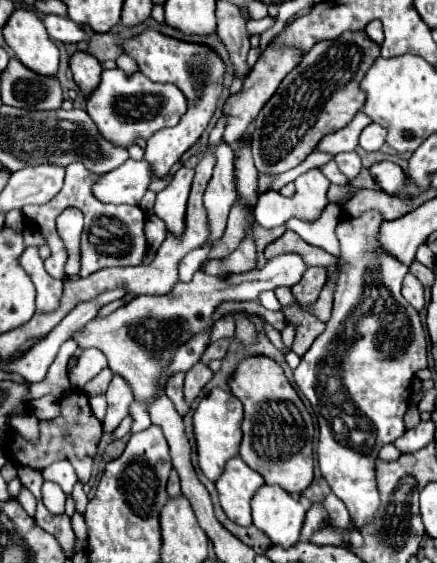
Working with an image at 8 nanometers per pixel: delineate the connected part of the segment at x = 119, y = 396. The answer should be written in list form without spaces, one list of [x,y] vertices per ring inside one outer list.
[[[114,374],[110,388],[106,390],[106,400],[108,400],[108,412],[102,422],[102,428],[104,428],[104,432],[112,432],[122,422],[122,418],[128,414],[128,408],[134,402],[130,384],[126,384],[126,380],[122,380],[122,376]]]

